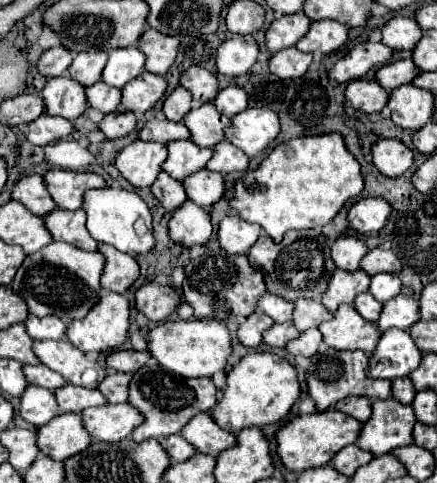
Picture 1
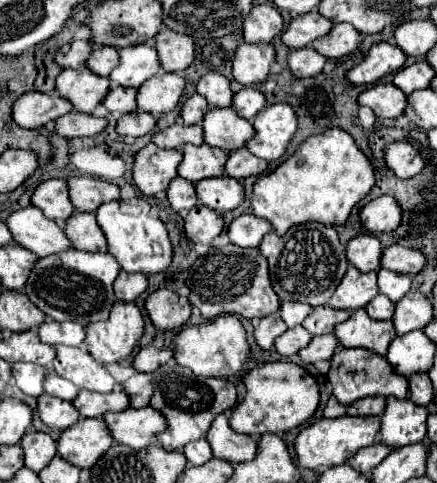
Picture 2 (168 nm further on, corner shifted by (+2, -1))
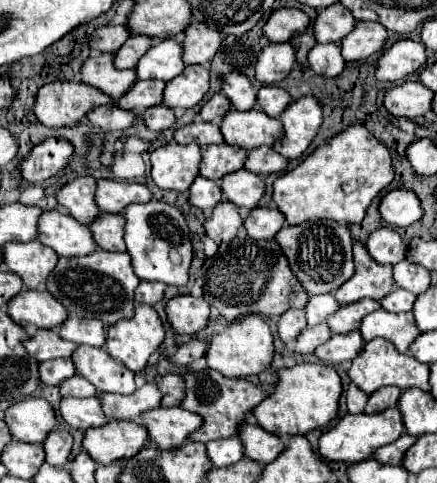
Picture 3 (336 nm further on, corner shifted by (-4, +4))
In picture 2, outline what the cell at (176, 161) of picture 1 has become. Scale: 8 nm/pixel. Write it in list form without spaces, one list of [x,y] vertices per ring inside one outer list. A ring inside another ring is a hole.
[[[185,144],[177,174],[189,182],[199,182],[209,176],[221,176],[225,162],[227,154],[221,148],[211,148],[207,144]]]

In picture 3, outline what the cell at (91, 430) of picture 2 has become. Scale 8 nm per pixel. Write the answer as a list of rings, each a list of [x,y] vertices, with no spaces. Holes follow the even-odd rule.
[[[109,421],[107,425],[103,427],[95,427],[95,429],[89,429],[85,433],[85,439],[83,439],[83,447],[85,451],[101,465],[111,465],[113,461],[119,461],[119,459],[127,459],[131,455],[137,455],[143,447],[149,445],[149,435],[147,435],[147,427],[141,427],[139,421]]]

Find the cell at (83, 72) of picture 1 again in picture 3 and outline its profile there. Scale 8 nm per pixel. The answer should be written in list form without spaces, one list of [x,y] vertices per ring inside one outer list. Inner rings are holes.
[[[131,35],[127,43],[115,53],[115,67],[117,69],[129,69],[139,63],[139,59],[151,49],[153,39],[147,39],[145,35]]]

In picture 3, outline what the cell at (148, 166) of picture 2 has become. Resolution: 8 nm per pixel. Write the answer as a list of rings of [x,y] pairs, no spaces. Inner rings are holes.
[[[167,143],[151,153],[151,179],[161,189],[173,191],[189,191],[191,183],[199,175],[201,163],[201,147],[197,143],[179,145]]]

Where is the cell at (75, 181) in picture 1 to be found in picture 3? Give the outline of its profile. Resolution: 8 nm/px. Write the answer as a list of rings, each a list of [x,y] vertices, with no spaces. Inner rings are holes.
[[[101,179],[97,181],[95,199],[101,213],[123,213],[131,203],[149,203],[153,193],[143,183],[119,183]]]

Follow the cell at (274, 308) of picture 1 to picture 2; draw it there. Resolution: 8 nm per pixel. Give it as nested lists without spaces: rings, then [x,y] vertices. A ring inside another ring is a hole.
[[[281,302],[279,306],[279,314],[285,320],[287,328],[301,324],[309,312],[311,312],[311,306],[301,304],[301,302]]]

